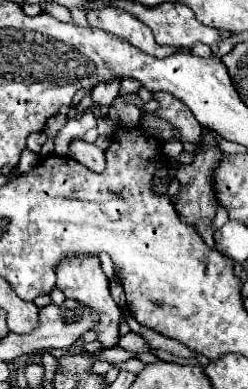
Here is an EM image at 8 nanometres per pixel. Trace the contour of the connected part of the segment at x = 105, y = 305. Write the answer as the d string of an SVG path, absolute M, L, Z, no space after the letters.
M87 254L63 258L63 262L59 262L55 274L57 274L57 288L65 294L65 298L73 298L73 300L93 308L99 314L99 324L95 326L95 332L99 334L99 342L105 348L113 348L115 342L119 340L117 324L119 324L119 318L121 318L121 310L109 294L109 280L101 270L99 258L97 256L87 256Z

